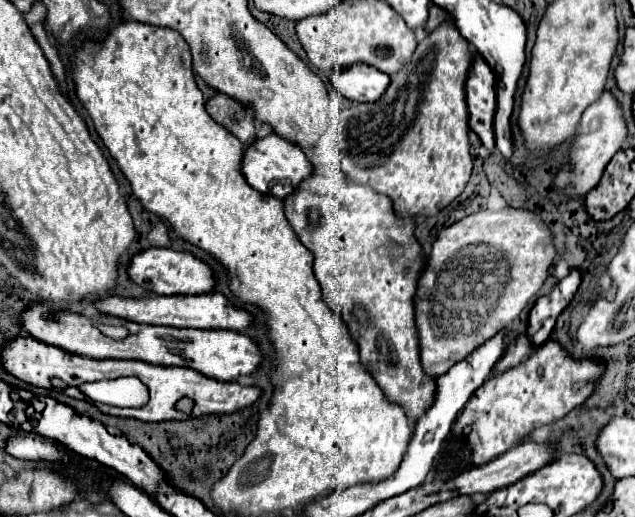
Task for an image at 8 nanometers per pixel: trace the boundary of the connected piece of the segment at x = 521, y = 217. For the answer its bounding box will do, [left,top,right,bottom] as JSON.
[414,210,554,378]

